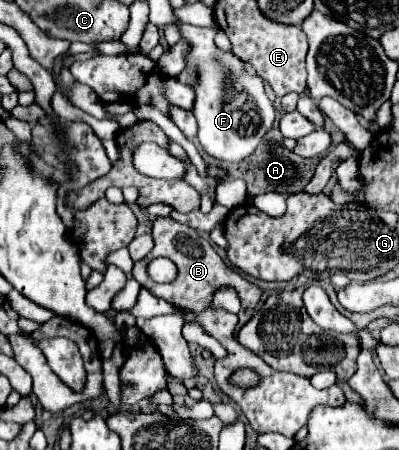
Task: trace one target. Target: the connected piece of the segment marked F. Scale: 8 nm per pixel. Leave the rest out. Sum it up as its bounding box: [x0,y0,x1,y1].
[180,25,274,163]

